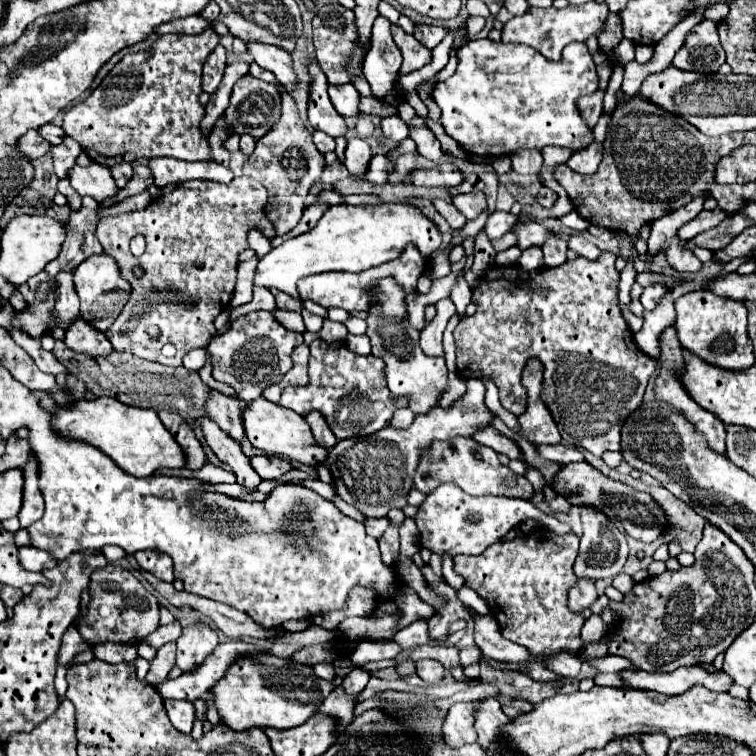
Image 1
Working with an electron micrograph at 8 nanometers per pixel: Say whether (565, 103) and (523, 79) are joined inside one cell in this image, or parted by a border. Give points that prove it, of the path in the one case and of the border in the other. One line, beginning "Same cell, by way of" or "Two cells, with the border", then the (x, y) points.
Same cell, by way of (562, 106), (560, 98)

